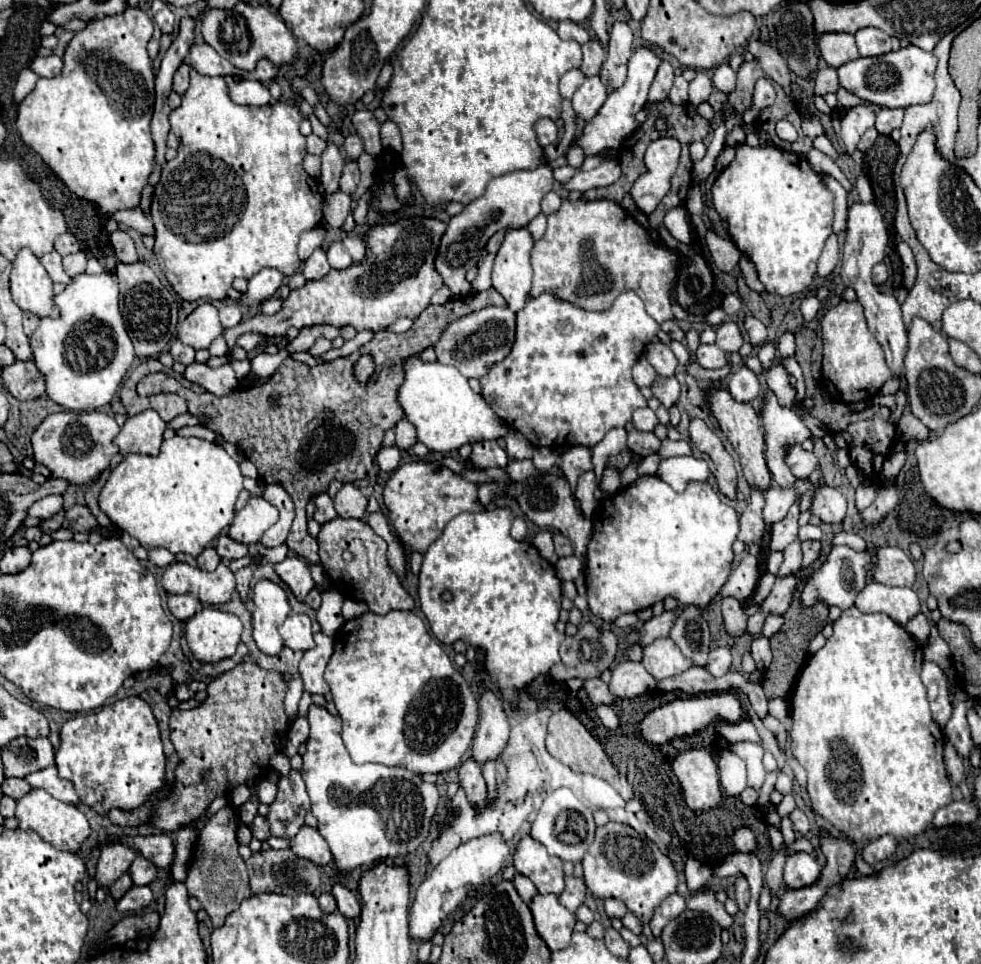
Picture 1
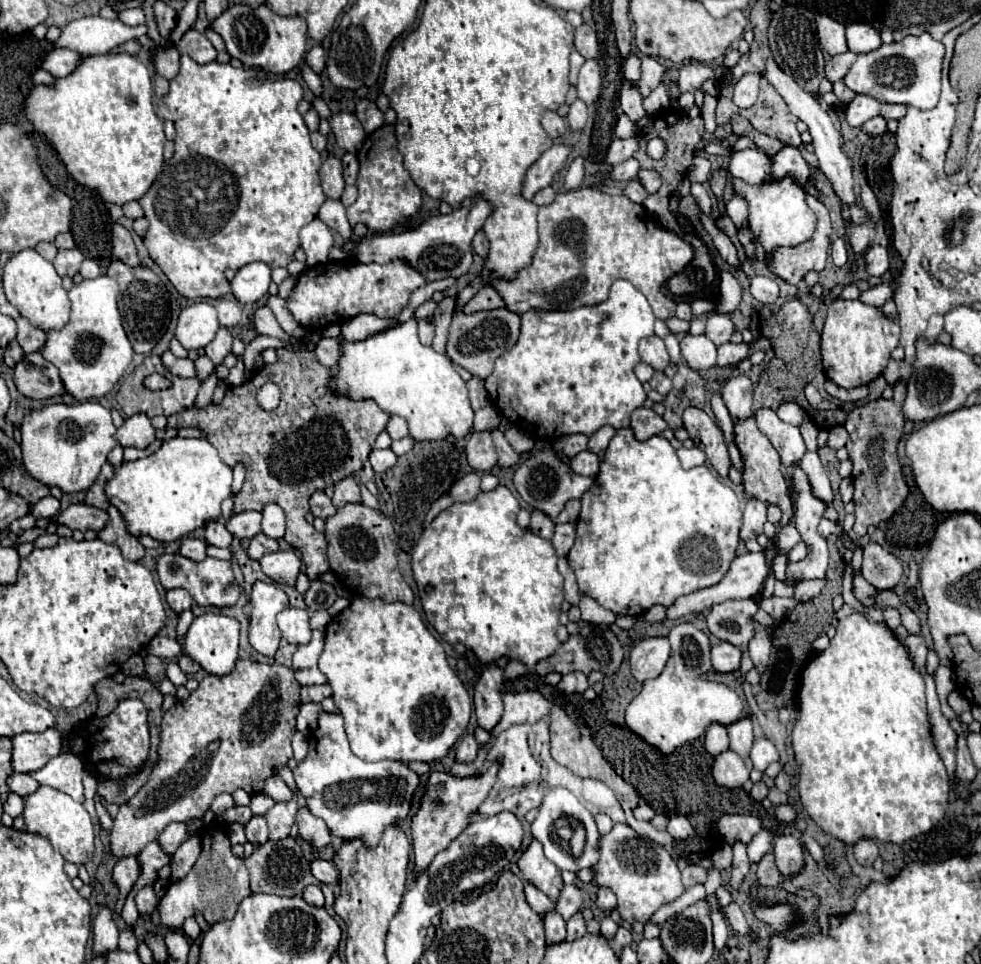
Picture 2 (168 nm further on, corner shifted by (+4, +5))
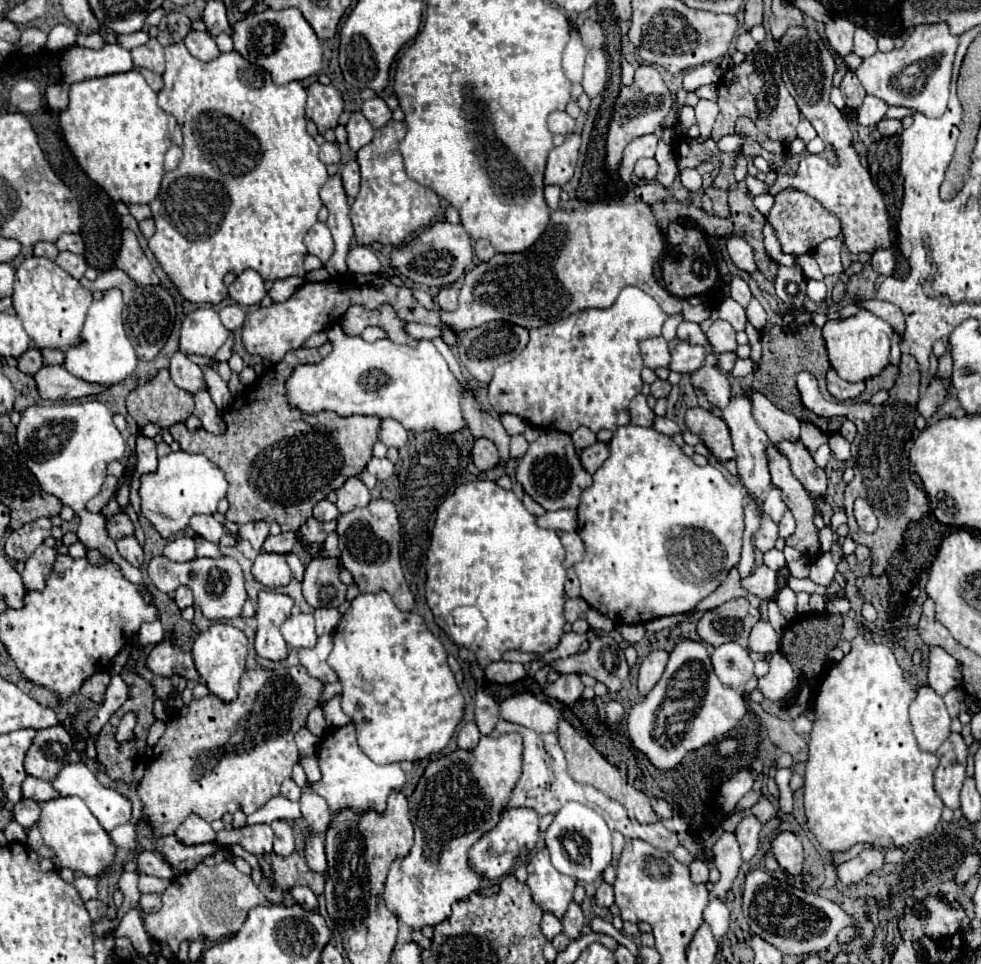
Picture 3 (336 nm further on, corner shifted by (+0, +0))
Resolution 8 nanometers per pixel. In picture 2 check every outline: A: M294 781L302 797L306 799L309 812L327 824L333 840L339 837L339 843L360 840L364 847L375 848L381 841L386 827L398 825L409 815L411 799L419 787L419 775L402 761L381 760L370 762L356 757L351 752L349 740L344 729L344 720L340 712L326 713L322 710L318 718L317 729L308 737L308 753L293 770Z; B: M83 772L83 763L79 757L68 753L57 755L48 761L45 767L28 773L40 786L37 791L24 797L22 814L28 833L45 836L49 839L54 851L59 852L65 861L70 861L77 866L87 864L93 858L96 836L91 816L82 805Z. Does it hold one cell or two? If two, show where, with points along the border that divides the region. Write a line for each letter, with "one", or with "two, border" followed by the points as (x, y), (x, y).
A: one
B: two, border (40, 785), (52, 786), (81, 803)

